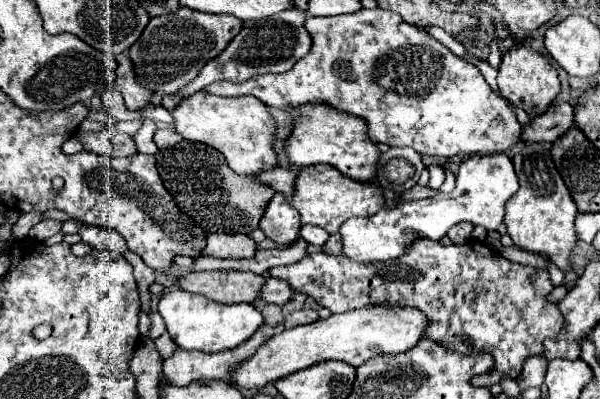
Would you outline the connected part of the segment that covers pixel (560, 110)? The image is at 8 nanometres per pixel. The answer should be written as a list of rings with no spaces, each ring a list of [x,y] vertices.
[[[558,102],[544,114],[536,116],[530,126],[524,126],[524,142],[556,142],[574,124],[574,106],[570,102]]]

